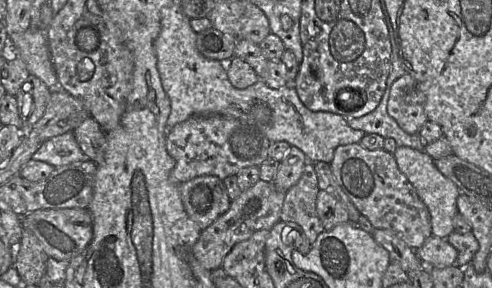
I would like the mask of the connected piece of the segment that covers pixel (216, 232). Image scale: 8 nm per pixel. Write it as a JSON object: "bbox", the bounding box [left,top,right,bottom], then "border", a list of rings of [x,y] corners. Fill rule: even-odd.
{"bbox":[193,179,285,271],"border":[[[260,179],[253,186],[242,191],[238,198],[231,201],[226,212],[201,231],[197,242],[193,246],[195,258],[209,271],[221,268],[225,256],[236,243],[247,240],[256,231],[271,230],[280,221],[285,194],[278,191],[273,182]]]}

